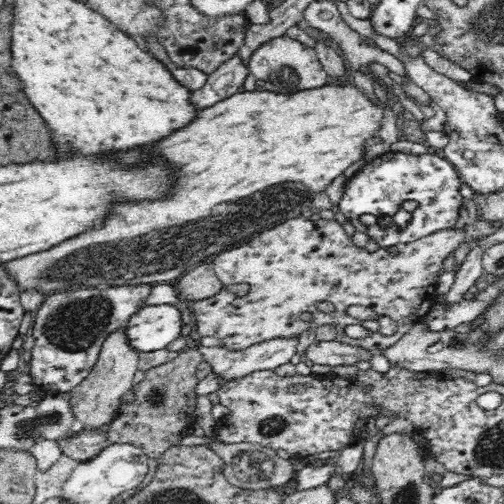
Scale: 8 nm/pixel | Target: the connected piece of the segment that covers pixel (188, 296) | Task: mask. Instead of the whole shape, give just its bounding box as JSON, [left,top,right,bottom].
[176,263,222,303]

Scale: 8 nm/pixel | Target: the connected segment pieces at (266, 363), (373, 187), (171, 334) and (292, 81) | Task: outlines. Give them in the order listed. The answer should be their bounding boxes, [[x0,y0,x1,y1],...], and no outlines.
[[196,337,299,381],[338,150,464,249],[124,305,181,353],[247,34,329,94]]

